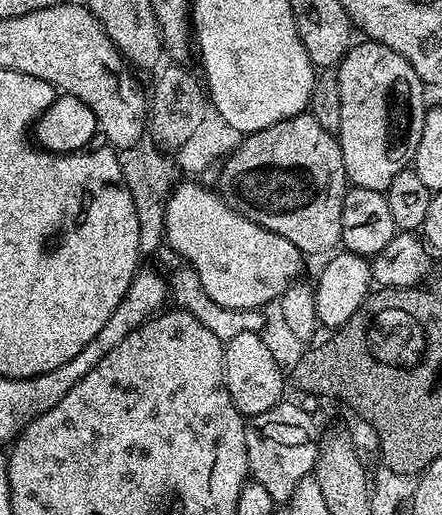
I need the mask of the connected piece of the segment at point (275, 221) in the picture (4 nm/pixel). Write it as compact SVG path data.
M304 111L298 116L293 116L287 120L276 122L272 126L268 126L259 132L249 133L249 135L241 141L241 144L239 144L230 155L226 156L221 168L222 173L218 176L218 184L216 183L217 191L220 193L222 199L226 201L226 204L230 208L234 208L244 218L248 218L252 222L256 222L260 226L264 226L268 230L280 234L284 238L288 238L288 242L292 242L292 246L296 246L304 254L310 255L310 252L314 256L320 255L321 252L330 254L341 245L342 235L340 234L340 214L344 210L344 198L348 191L348 181L346 178L346 171L344 170L342 148L338 144L337 135L328 130L324 130L324 126L320 126L320 122L316 122L316 118L310 116L309 111Z

